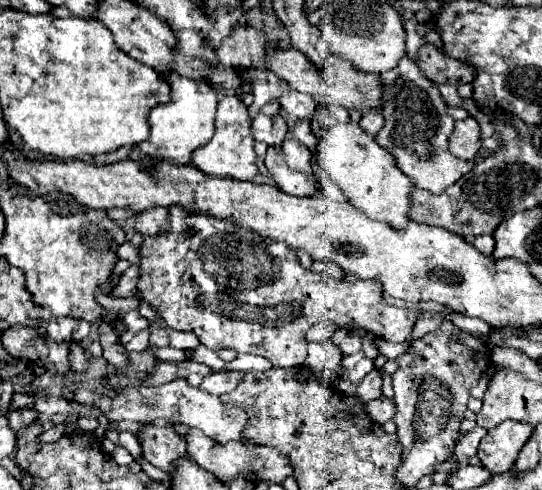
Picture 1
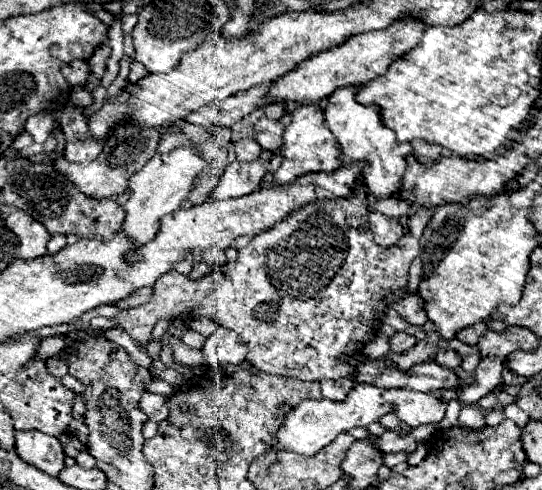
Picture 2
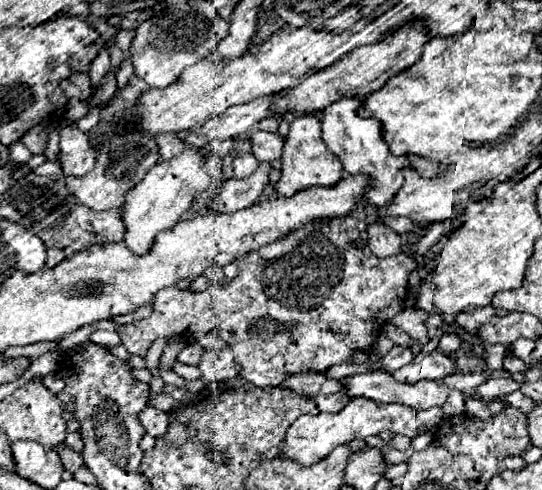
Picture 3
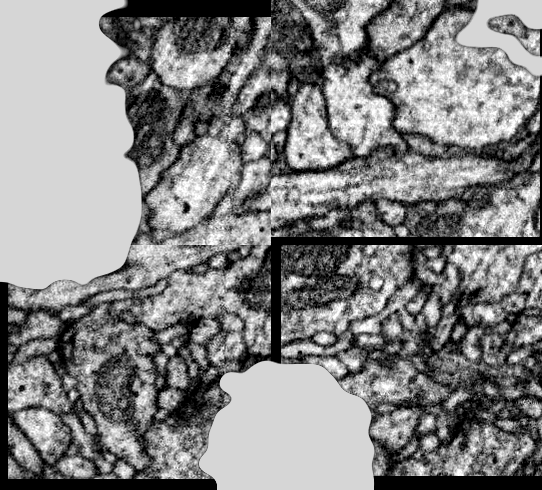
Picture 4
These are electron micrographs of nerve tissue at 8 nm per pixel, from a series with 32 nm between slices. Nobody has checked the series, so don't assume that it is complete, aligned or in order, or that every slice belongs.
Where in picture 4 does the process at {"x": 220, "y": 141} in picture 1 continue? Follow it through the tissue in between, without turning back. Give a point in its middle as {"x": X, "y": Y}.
{"x": 310, "y": 145}

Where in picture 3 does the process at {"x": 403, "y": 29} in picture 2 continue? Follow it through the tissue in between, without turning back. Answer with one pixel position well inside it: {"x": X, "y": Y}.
{"x": 366, "y": 70}

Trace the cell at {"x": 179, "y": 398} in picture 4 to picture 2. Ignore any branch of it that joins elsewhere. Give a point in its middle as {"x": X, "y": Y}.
{"x": 155, "y": 406}

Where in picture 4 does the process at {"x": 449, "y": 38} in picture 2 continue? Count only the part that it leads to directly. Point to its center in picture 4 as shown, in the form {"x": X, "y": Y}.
{"x": 475, "y": 80}

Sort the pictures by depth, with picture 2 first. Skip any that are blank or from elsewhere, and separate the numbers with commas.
2, 3, 1, 4

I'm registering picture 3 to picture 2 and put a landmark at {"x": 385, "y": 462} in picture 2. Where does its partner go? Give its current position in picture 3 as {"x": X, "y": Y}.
{"x": 383, "y": 476}

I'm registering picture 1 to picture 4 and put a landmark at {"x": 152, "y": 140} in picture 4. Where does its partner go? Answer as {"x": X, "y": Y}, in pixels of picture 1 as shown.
{"x": 402, "y": 124}

